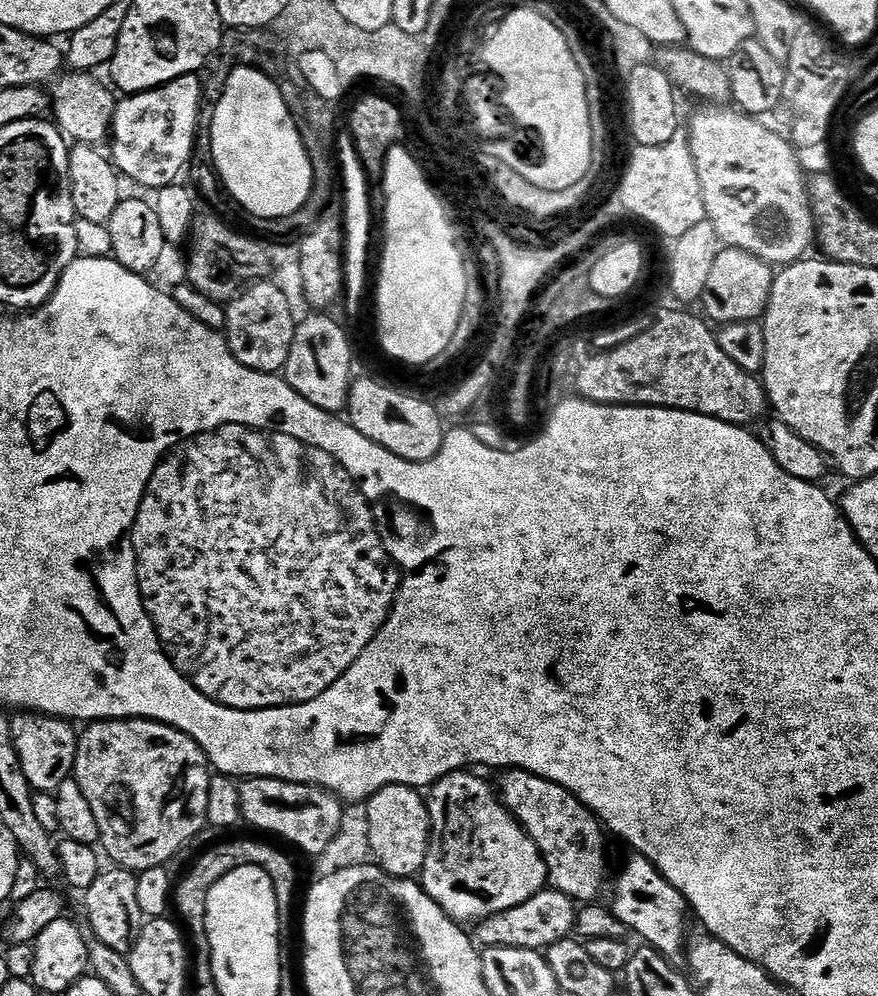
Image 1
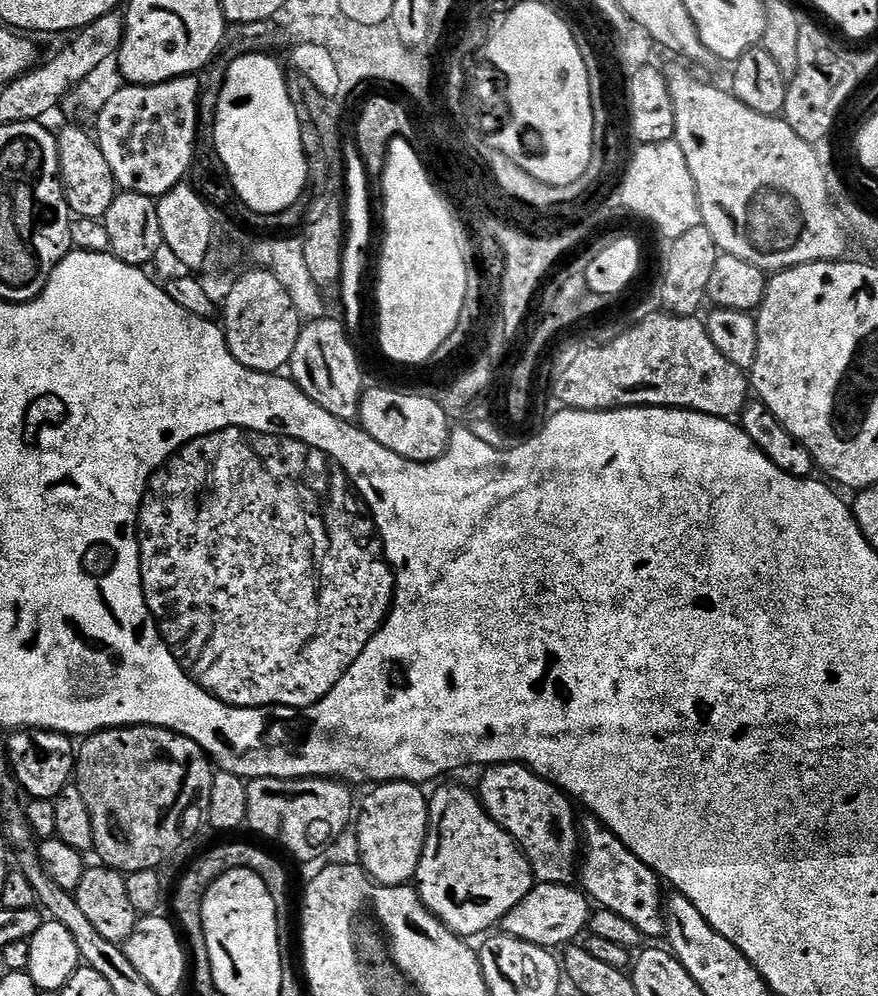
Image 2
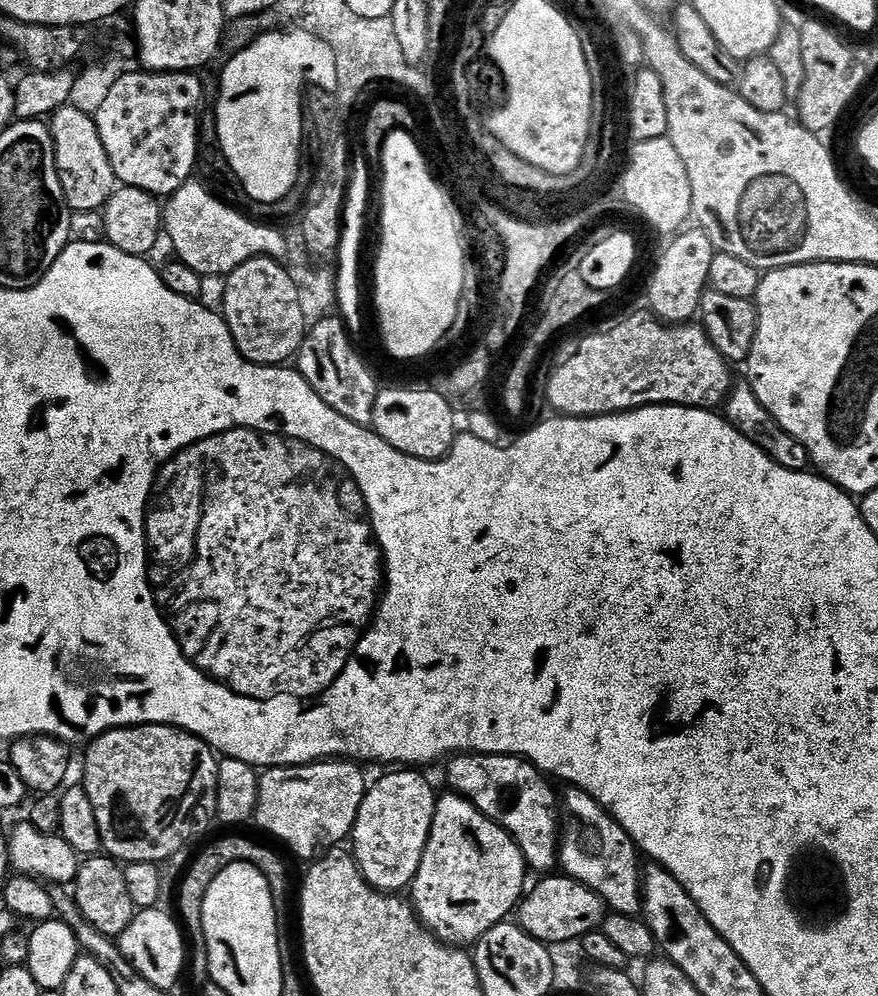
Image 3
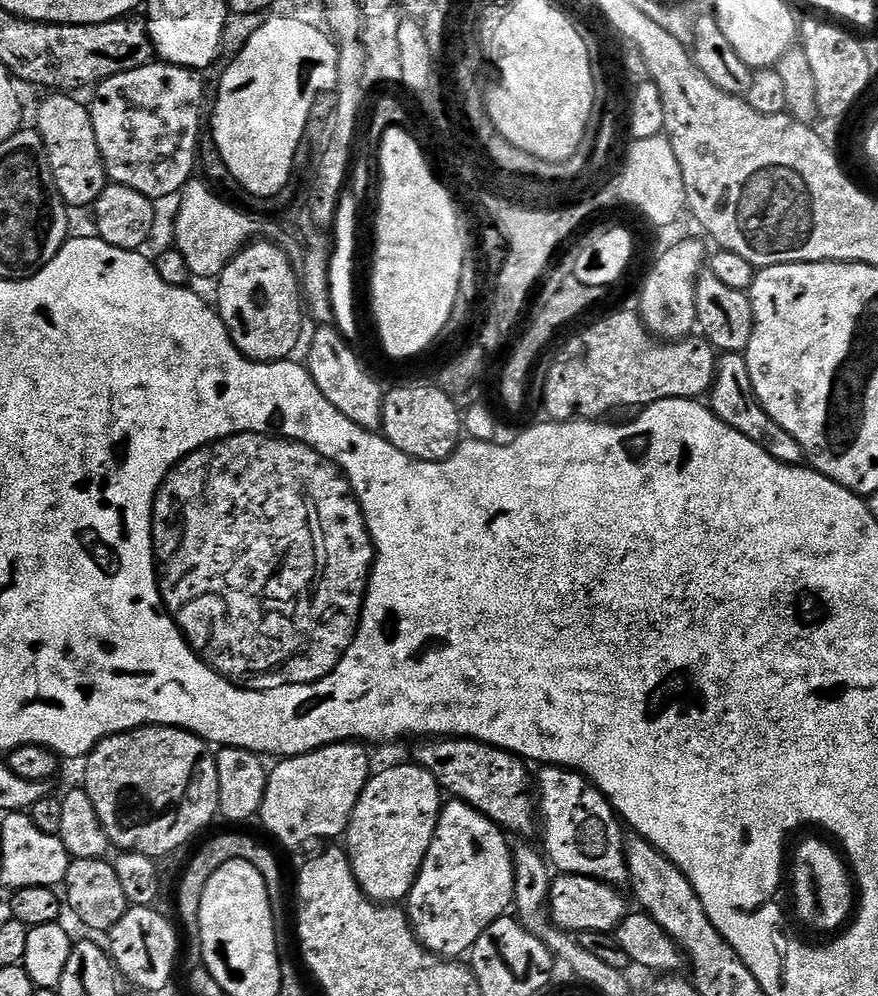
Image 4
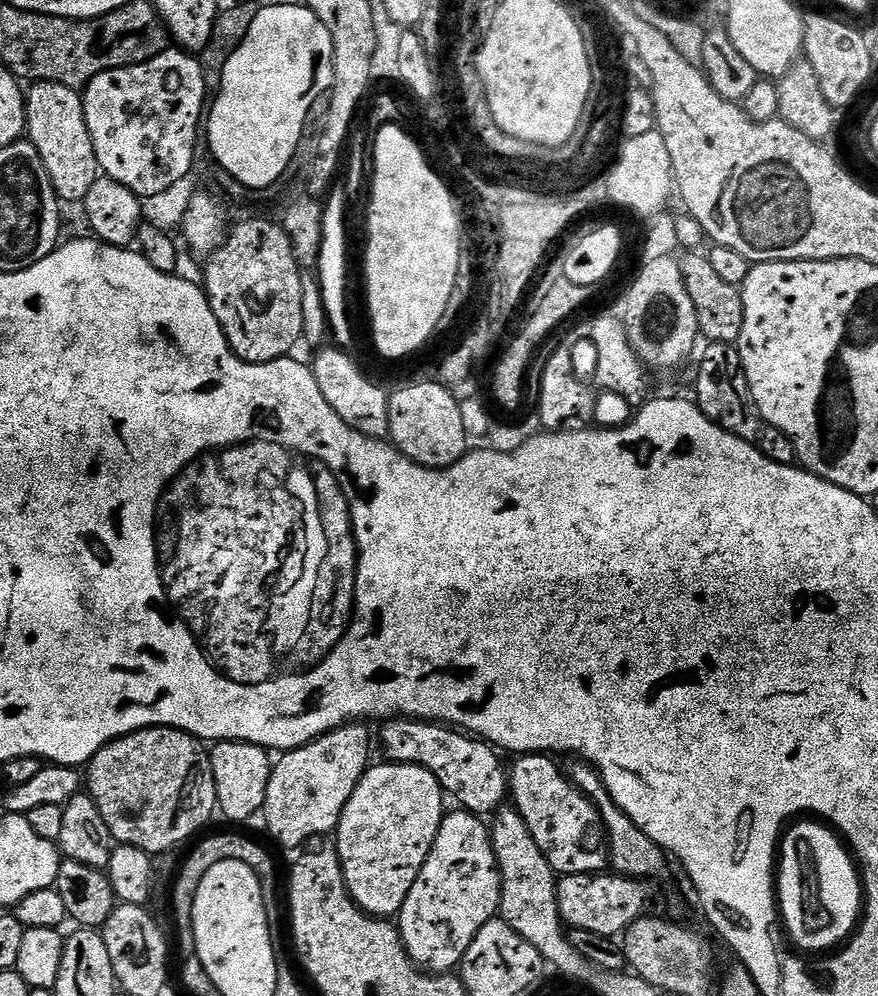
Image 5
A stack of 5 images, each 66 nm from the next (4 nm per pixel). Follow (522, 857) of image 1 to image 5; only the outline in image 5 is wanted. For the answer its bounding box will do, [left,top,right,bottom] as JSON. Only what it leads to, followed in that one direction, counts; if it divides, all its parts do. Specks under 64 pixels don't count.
[398,810,500,974]

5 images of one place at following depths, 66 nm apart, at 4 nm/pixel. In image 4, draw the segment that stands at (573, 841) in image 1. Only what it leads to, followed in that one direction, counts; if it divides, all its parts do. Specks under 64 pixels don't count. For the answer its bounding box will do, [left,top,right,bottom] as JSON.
[415,738,538,836]

